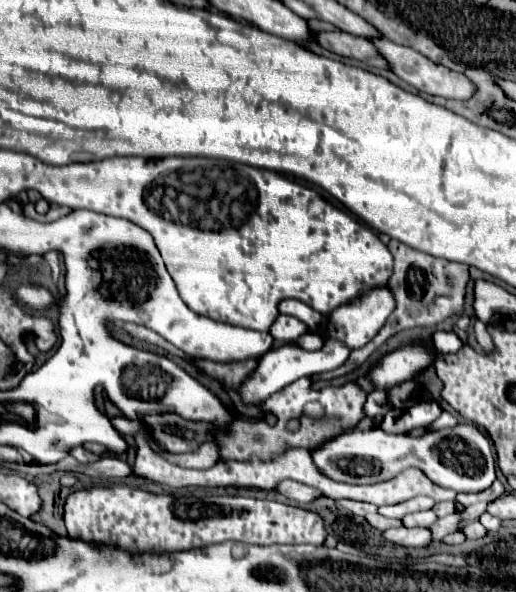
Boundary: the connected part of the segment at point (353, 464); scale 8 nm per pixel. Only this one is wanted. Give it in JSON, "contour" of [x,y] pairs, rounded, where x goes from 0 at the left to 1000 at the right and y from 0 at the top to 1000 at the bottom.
{"contour":[[[886,715],[882,721],[828,728],[824,735],[812,735],[812,738],[800,738],[793,731],[746,731],[734,721],[711,725],[711,728],[692,725],[692,728],[661,731],[657,738],[649,738],[649,742],[634,745],[630,752],[622,752],[618,758],[603,762],[603,769],[610,772],[610,785],[618,785],[618,792],[626,792],[626,799],[634,799],[634,806],[641,806],[649,813],[665,813],[665,816],[688,816],[688,819],[754,813],[793,789],[816,792],[839,816],[847,816],[851,823],[878,826],[886,833],[893,833],[893,829],[924,833],[924,829],[952,823],[952,816],[959,813],[959,775],[955,775],[952,748],[948,748],[944,735],[917,715]]]}

